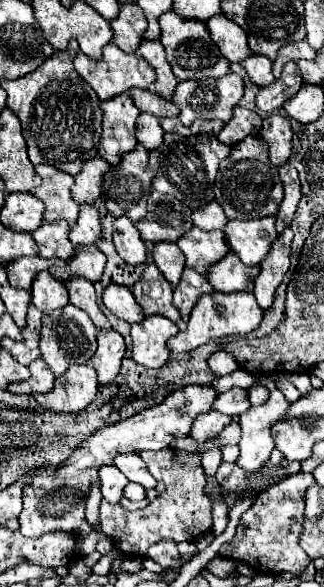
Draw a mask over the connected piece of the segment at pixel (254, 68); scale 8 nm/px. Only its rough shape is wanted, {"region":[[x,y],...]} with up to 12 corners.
{"region":[[251,55],[241,63],[259,87],[271,85],[273,61]]}

